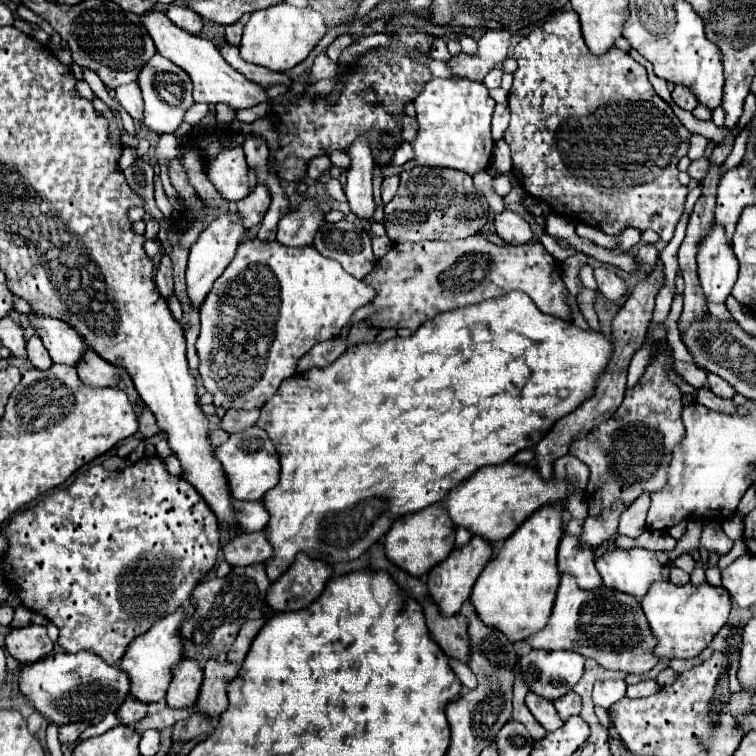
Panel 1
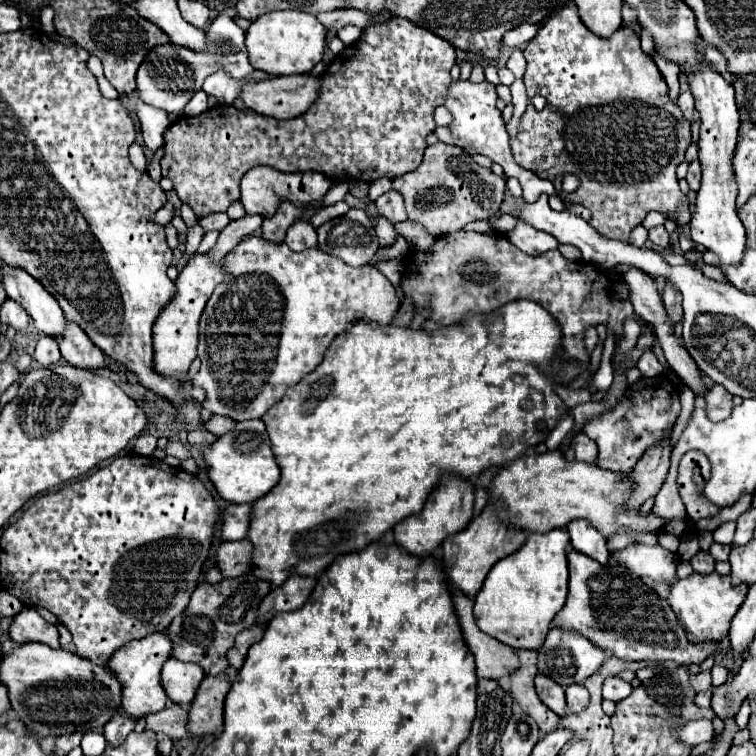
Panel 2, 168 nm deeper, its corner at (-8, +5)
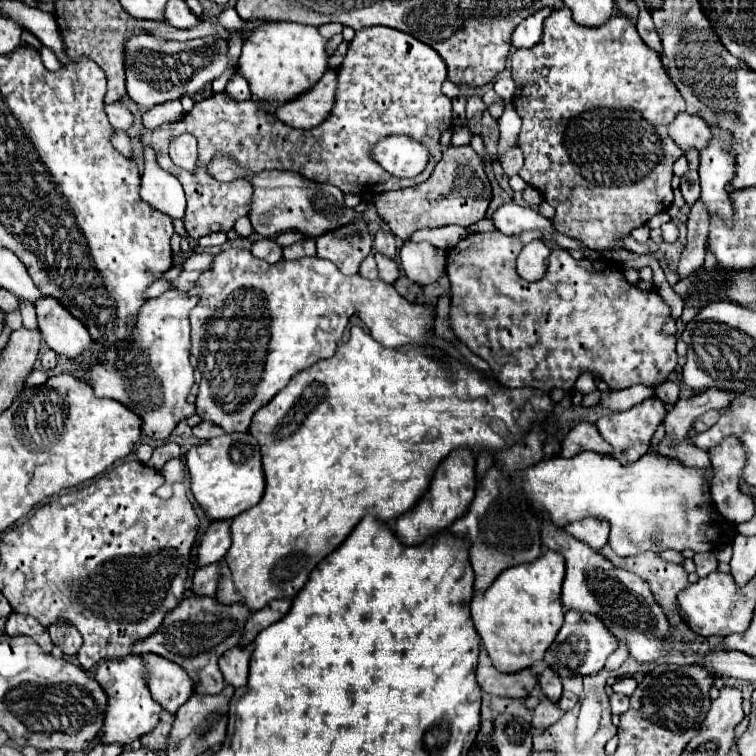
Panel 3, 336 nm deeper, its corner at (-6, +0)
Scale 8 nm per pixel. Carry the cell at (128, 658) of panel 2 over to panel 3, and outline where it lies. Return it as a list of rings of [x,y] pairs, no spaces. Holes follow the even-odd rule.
[[[131,654],[121,660],[105,660],[95,668],[93,678],[99,682],[99,686],[107,694],[107,710],[105,710],[105,720],[99,734],[103,744],[129,746],[133,740],[141,738],[143,734],[151,732],[157,726],[159,714],[163,708],[151,698],[143,672],[145,672],[145,666],[141,656],[131,656]]]

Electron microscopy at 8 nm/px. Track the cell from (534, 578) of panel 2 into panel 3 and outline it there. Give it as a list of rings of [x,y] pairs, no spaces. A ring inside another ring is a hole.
[[[547,550],[537,562],[513,566],[497,576],[481,596],[471,602],[471,616],[483,646],[499,672],[515,674],[543,660],[563,624],[561,582],[565,562],[561,554]]]

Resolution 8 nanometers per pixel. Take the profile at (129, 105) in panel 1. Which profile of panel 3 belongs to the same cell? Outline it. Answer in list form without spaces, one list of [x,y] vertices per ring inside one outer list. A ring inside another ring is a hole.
[[[145,148],[145,172],[141,176],[141,200],[151,208],[177,220],[185,214],[185,192],[177,178],[155,166],[155,154]]]

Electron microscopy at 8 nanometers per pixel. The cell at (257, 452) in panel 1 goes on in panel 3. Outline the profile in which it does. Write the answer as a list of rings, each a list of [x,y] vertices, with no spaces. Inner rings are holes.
[[[249,432],[223,434],[191,446],[185,460],[191,476],[191,492],[205,516],[211,520],[231,520],[255,506],[263,496],[265,478],[261,468],[261,452],[257,440]]]

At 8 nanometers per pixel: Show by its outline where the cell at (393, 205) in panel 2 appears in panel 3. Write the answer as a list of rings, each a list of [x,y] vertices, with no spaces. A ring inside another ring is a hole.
[[[377,232],[375,236],[375,250],[387,258],[397,258],[397,246],[395,246],[395,238],[391,232]]]

